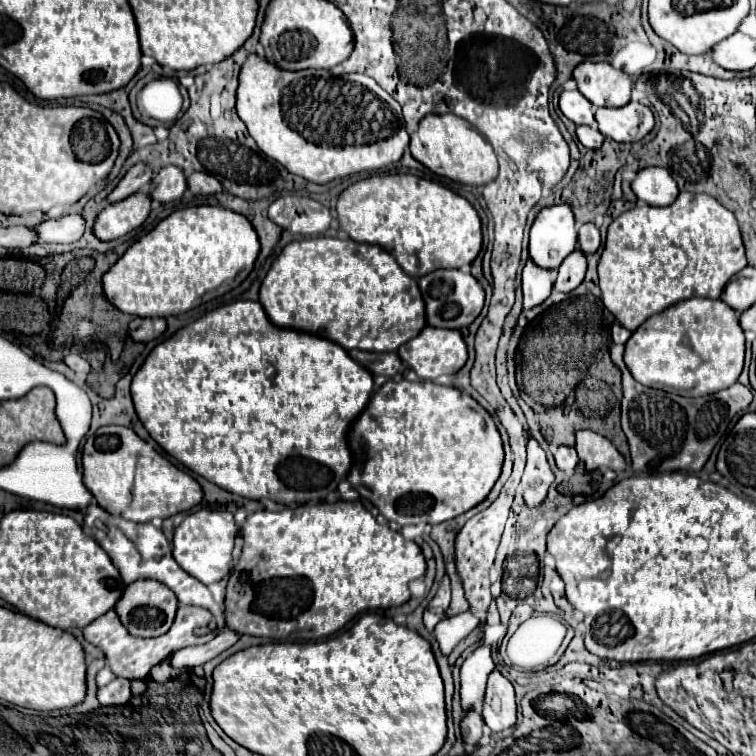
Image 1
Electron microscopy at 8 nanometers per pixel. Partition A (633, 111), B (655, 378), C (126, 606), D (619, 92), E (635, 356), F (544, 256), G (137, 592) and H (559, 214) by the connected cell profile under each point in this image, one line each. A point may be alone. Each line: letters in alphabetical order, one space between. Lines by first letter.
A
B E
C G
D
F H

